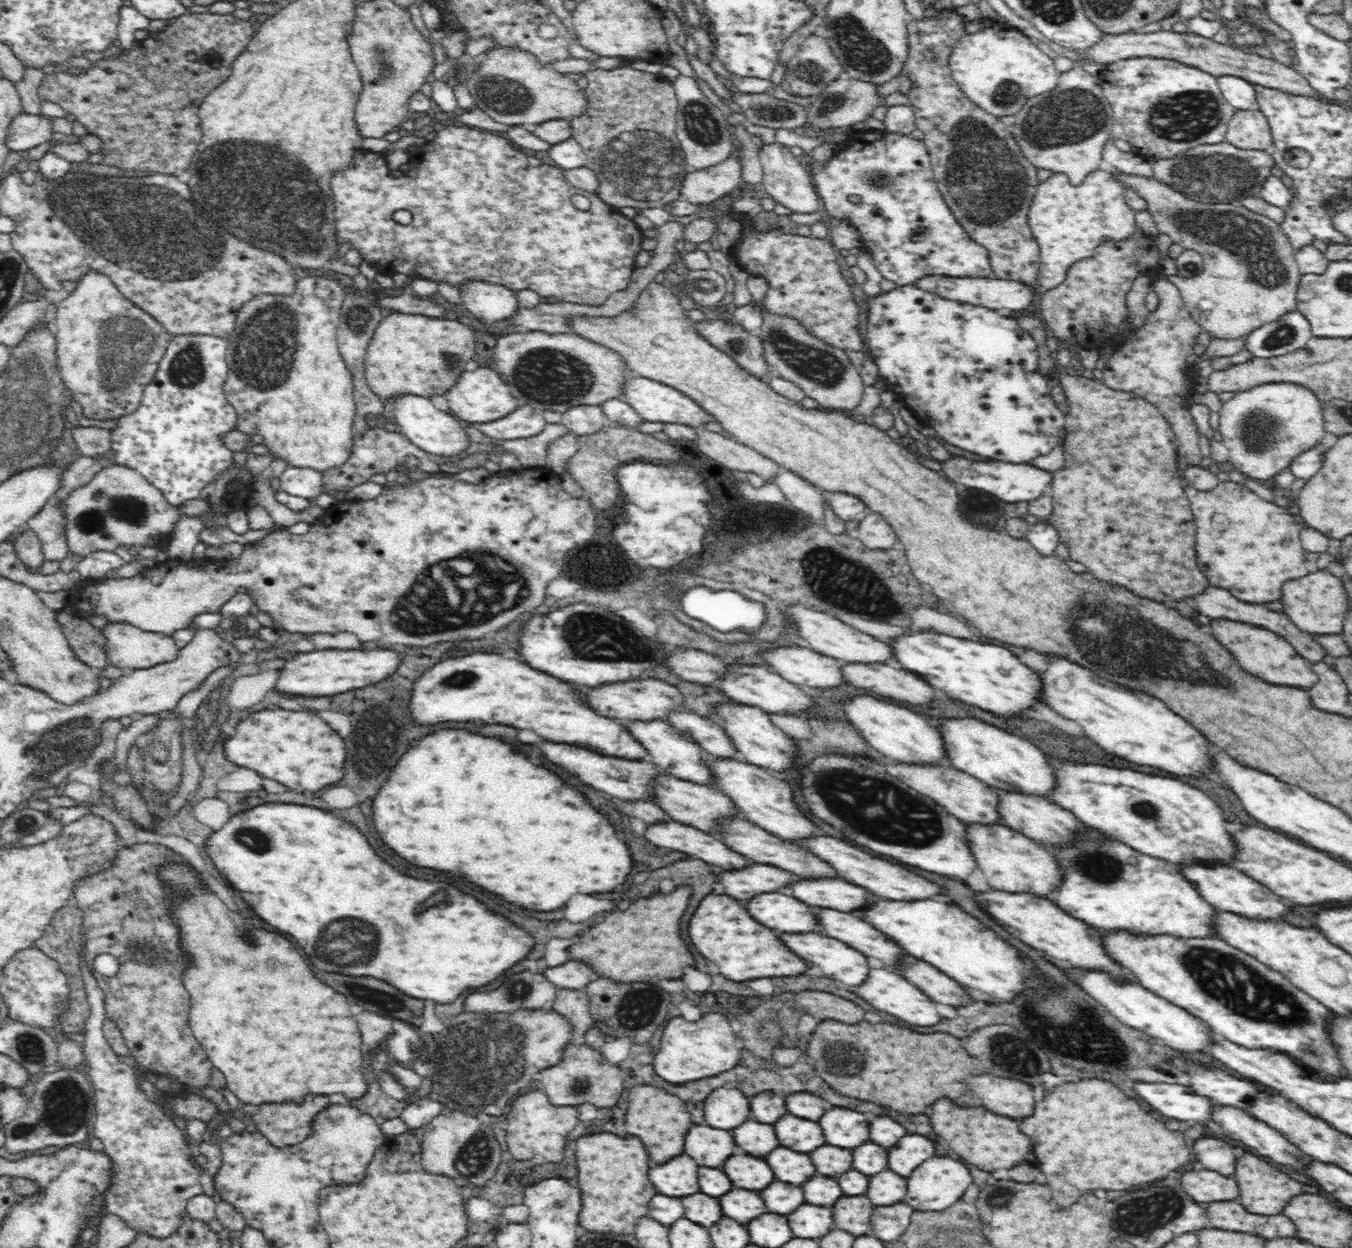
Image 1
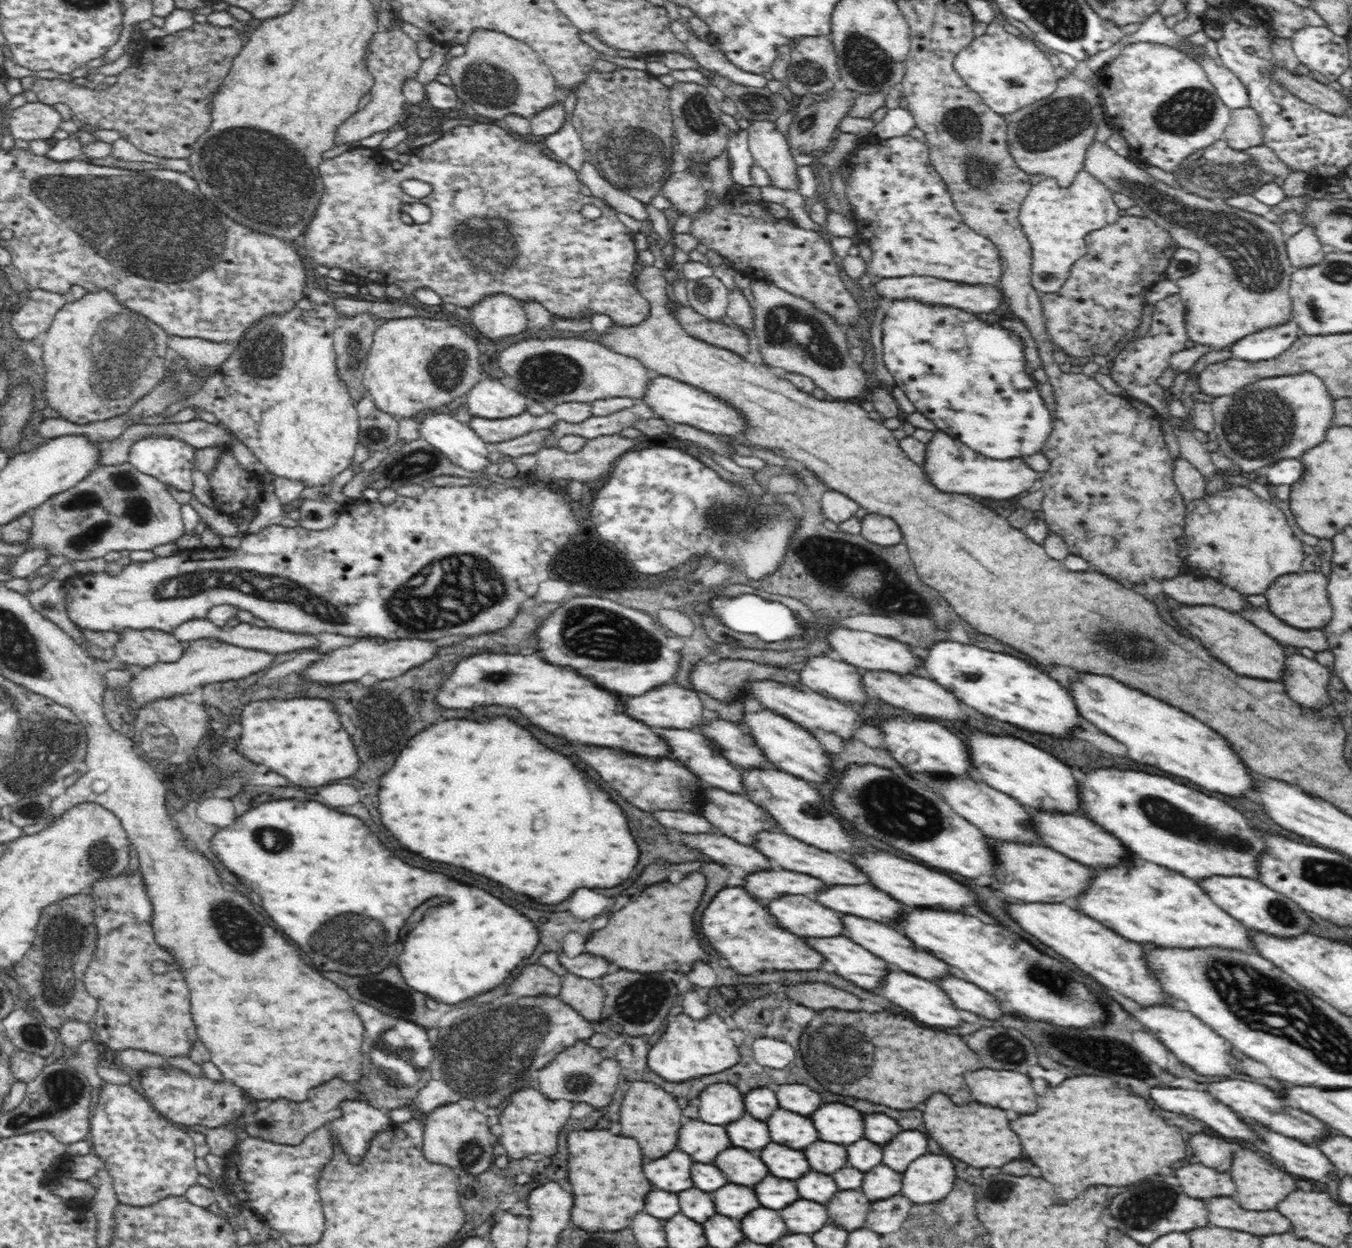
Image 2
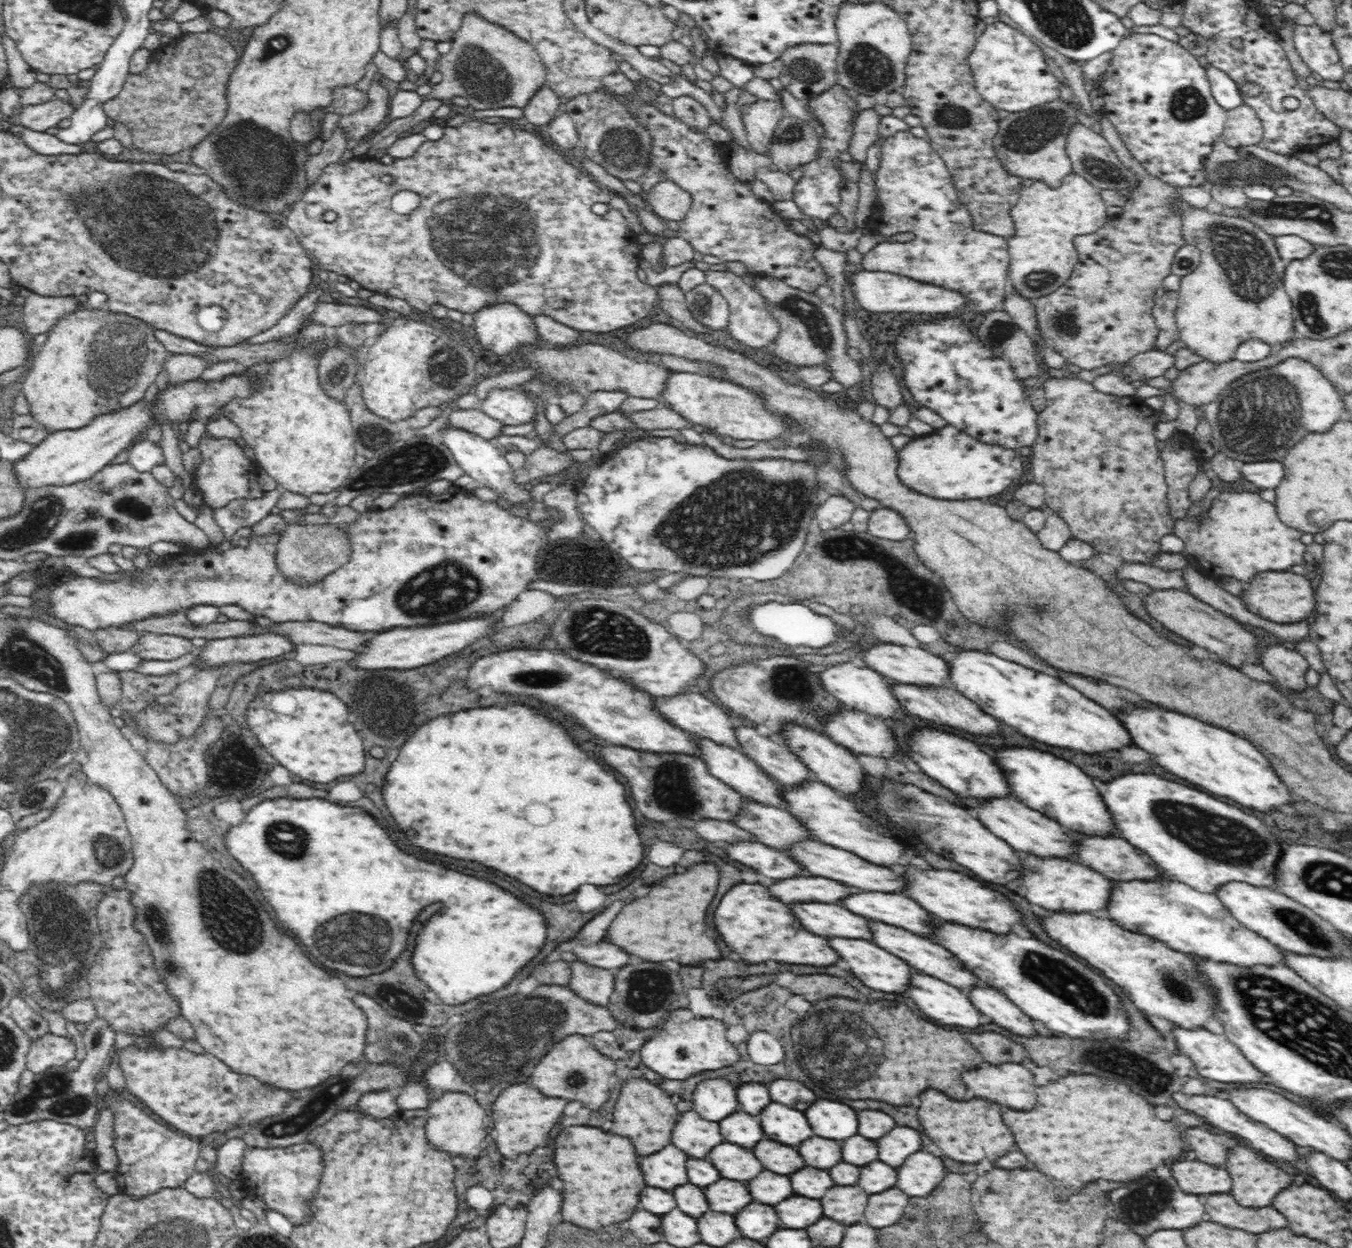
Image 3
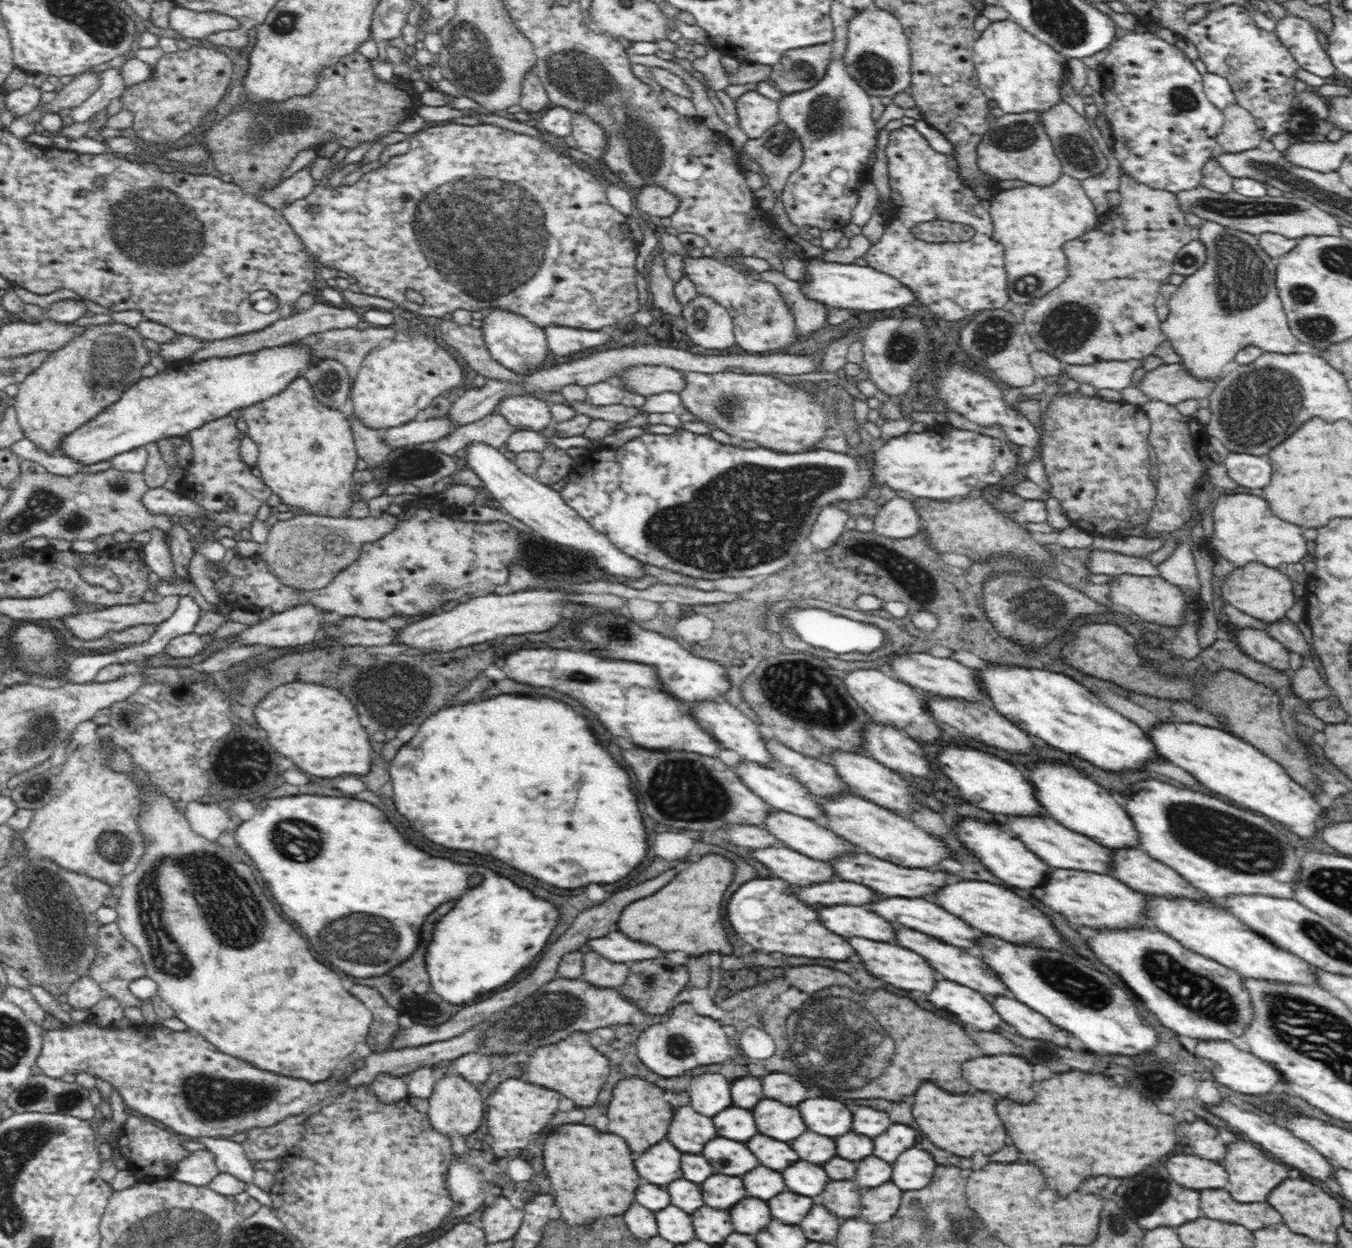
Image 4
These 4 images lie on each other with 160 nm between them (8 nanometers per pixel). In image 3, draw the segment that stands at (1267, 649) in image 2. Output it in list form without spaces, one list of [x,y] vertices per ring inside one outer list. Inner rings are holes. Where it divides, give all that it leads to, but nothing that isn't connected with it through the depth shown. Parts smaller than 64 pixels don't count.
[[[1150,587],[1150,592],[1141,596],[1140,599],[1152,619],[1160,621],[1166,629],[1182,637],[1185,642],[1194,642],[1197,649],[1206,648],[1208,652],[1218,654],[1224,662],[1228,662],[1228,666],[1238,669],[1238,666],[1242,666],[1242,664],[1261,664],[1260,660],[1256,658],[1260,644],[1254,634],[1250,634],[1240,624],[1230,620],[1222,611],[1214,610],[1212,605],[1198,600],[1198,597],[1190,595],[1186,590],[1178,588],[1162,590]]]

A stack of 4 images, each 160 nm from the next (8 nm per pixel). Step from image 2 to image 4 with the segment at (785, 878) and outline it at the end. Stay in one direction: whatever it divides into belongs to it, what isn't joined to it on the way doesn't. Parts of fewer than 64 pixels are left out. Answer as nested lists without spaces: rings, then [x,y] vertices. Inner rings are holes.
[[[826,882],[826,884],[814,884],[806,888],[796,888],[796,894],[802,902],[810,906],[826,906],[826,904],[866,904],[866,900],[874,900],[878,896],[876,892],[870,892],[870,888],[852,884],[852,882]]]

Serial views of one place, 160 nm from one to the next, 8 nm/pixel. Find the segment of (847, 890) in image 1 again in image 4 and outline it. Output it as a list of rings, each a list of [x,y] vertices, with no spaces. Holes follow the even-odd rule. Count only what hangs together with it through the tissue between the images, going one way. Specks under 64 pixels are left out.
[[[888,898],[888,900],[878,900],[874,904],[870,904],[870,908],[880,914],[882,918],[886,918],[888,922],[900,922],[908,928],[914,928],[918,932],[924,932],[932,938],[938,938],[938,940],[944,940],[946,944],[952,944],[952,946],[958,946],[958,948],[966,948],[966,950],[974,950],[978,948],[978,944],[972,944],[970,946],[970,940],[980,940],[982,938],[982,931],[978,931],[977,928],[966,928],[966,924],[962,924],[962,920],[954,920],[954,914],[938,908],[936,904],[924,900],[924,898]]]

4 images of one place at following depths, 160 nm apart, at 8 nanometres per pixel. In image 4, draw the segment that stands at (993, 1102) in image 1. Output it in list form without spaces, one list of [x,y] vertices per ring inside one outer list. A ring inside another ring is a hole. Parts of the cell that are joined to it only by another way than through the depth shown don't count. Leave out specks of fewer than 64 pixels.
[[[998,1054],[980,1056],[962,1064],[964,1078],[978,1090],[996,1092],[1002,1098],[1010,1098],[1020,1104],[1030,1104],[1034,1066],[1020,1056]]]

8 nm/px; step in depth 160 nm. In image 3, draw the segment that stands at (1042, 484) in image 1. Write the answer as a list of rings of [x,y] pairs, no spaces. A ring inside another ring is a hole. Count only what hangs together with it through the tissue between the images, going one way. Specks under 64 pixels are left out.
[[[946,426],[926,437],[915,436],[896,450],[898,479],[922,495],[940,500],[969,500],[994,496],[1024,479],[1023,456],[999,444],[988,444]]]

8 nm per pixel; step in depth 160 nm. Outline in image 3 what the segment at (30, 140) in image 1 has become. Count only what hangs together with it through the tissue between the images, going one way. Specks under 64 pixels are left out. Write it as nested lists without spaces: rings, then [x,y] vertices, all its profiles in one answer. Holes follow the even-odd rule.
[[[54,98],[48,102],[35,105],[26,105],[22,108],[17,108],[15,119],[18,122],[36,130],[36,132],[45,132],[52,126],[57,126],[60,120],[69,118],[76,110],[76,107],[70,102],[70,99]]]

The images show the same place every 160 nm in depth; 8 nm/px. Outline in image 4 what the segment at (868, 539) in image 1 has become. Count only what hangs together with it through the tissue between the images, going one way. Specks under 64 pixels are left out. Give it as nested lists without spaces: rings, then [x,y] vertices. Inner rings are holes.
[[[895,496],[879,508],[873,520],[875,532],[891,539],[905,539],[921,532],[913,498]]]

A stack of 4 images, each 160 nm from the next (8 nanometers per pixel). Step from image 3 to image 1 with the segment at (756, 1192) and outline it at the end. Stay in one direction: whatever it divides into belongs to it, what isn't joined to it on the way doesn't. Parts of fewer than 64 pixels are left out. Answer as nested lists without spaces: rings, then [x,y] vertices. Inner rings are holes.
[[[774,1182],[770,1188],[762,1190],[762,1200],[766,1200],[768,1212],[788,1214],[804,1202],[804,1194],[798,1186],[786,1182]]]

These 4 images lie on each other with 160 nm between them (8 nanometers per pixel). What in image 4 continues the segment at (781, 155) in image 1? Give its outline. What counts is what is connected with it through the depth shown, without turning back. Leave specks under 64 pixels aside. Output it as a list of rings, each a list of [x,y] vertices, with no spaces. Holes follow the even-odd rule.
[[[748,90],[734,100],[738,127],[748,138],[756,139],[778,123],[778,101],[770,100],[755,90]]]

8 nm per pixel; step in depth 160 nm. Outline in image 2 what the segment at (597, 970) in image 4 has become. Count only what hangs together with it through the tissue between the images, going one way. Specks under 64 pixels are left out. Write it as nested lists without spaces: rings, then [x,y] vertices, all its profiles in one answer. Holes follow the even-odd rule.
[[[570,972],[563,975],[559,998],[586,1020],[599,1020],[602,1017],[606,995],[606,991],[597,980],[582,978]]]

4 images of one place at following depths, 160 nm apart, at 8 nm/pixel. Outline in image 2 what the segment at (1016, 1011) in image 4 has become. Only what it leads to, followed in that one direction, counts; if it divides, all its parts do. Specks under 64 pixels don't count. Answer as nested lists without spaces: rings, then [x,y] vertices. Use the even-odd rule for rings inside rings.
[[[952,974],[940,982],[940,986],[950,994],[954,1004],[962,1010],[974,1012],[980,1017],[998,1020],[1004,1016],[1002,1007],[998,999],[986,990],[966,981],[961,975]]]

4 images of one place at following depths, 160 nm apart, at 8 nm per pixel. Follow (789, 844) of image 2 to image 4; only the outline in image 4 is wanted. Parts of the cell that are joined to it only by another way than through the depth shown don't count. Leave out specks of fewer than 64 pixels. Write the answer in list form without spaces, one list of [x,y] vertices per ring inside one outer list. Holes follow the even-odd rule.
[[[868,854],[844,856],[834,862],[834,870],[842,880],[864,884],[886,896],[926,896],[926,892],[934,892],[938,884],[942,886],[948,884],[946,872],[930,872],[924,868],[902,868],[896,864],[886,864],[884,860],[874,860],[874,856],[868,856]]]

